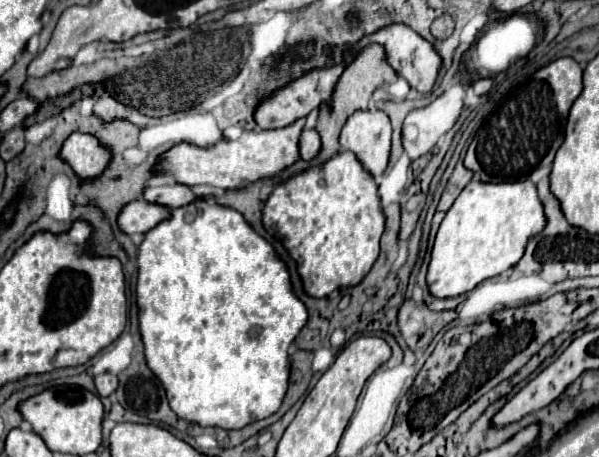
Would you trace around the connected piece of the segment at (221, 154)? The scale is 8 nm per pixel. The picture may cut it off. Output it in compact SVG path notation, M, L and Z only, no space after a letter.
M297 120L287 128L253 130L243 132L235 142L223 140L213 148L199 148L191 144L177 144L163 154L163 160L155 166L161 174L175 176L177 182L193 188L195 194L220 196L243 188L247 182L273 178L299 160L299 134L305 120Z

